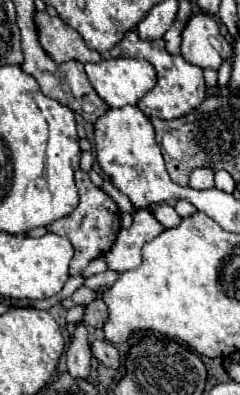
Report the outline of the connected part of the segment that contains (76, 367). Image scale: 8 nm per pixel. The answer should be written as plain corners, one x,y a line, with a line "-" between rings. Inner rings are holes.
77,324
71,344
67,348
67,370
75,378
87,378
89,376
89,364
91,364
91,350
89,350
89,334
85,324

